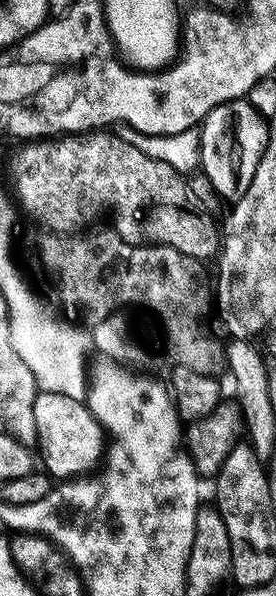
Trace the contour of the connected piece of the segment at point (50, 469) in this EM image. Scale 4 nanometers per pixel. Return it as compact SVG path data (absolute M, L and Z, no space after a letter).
M39 392L33 404L32 420L42 469L52 479L75 480L90 475L104 461L105 431L91 414L86 401L78 402L73 396L57 396L57 392Z

